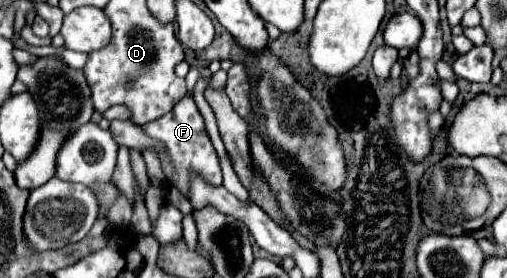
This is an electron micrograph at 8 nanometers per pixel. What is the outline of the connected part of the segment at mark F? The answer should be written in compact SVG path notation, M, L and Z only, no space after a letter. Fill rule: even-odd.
M186 95L184 99L180 99L170 113L160 117L158 121L148 123L144 129L150 137L154 137L166 145L166 153L160 155L162 169L166 173L166 179L172 179L184 195L188 193L192 171L200 173L206 181L210 181L210 185L222 185L222 171L220 171L216 151L210 143L210 137L204 127L204 119L202 119L192 95Z

